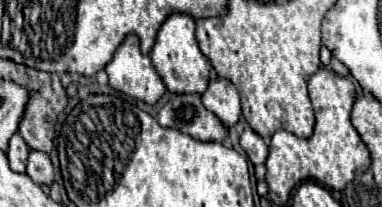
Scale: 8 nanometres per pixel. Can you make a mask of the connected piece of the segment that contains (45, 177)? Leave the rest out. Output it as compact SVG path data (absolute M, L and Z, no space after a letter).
M31 150L31 154L29 154L27 174L31 176L33 182L43 184L43 186L51 186L53 180L55 180L49 156L45 152L37 152L37 150Z

